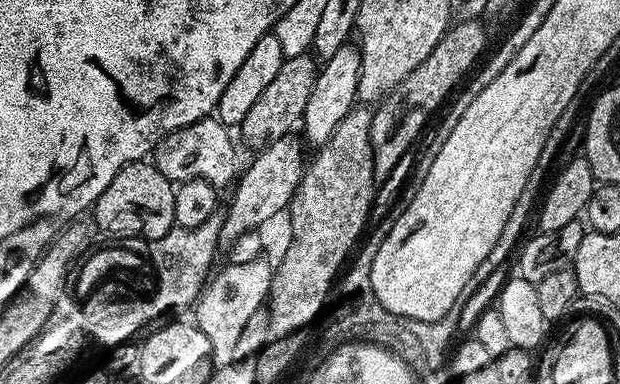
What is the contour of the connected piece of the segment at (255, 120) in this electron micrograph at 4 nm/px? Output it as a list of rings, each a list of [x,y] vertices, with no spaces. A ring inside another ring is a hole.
[[[309,53],[287,58],[282,63],[280,72],[268,84],[268,88],[264,88],[263,95],[255,104],[252,104],[251,111],[238,127],[238,133],[241,134],[243,142],[252,147],[252,150],[261,150],[267,143],[275,142],[291,133],[301,123],[319,69],[319,63]]]

